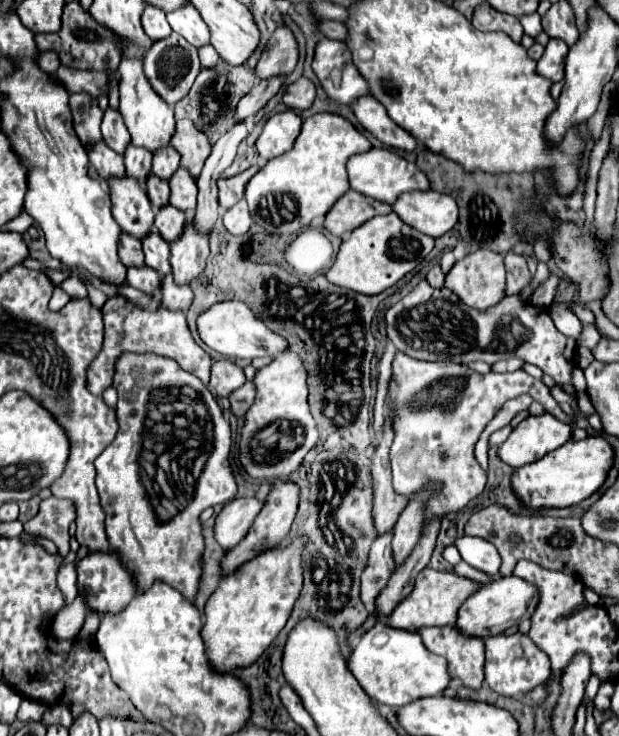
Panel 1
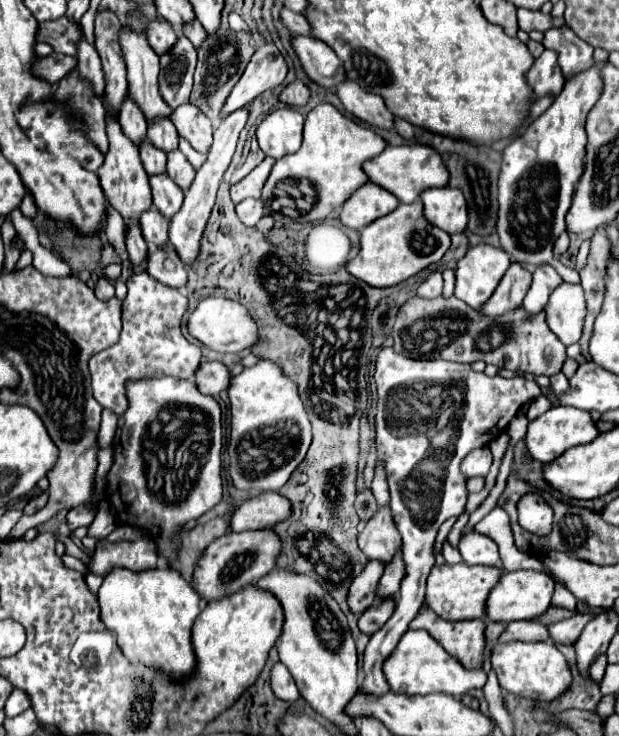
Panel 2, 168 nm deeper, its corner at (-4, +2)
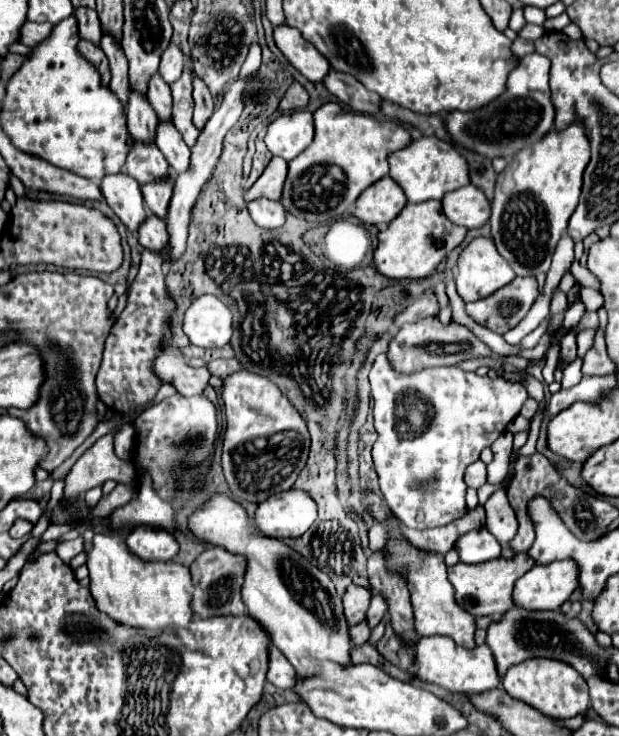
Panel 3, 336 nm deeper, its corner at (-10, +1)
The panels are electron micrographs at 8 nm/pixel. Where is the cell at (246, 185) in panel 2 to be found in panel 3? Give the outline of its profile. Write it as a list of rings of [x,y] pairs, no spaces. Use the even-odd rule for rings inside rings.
[[[273,157],[267,169],[263,171],[263,175],[257,179],[257,183],[245,193],[245,201],[259,199],[259,197],[279,201],[283,193],[285,177],[287,177],[287,161],[283,161],[281,157]]]

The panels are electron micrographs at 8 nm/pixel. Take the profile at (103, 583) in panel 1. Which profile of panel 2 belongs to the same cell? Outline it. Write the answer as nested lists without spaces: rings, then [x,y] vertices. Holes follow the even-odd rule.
[[[119,526],[97,544],[89,560],[89,572],[95,576],[105,576],[113,572],[113,568],[145,572],[155,568],[157,564],[159,556],[153,540],[139,528]]]

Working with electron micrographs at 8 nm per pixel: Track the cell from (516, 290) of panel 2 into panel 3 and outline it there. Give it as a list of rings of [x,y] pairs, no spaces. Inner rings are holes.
[[[515,277],[509,285],[501,287],[493,295],[467,303],[465,311],[479,325],[503,335],[519,325],[535,303],[535,297],[539,297],[535,277]]]

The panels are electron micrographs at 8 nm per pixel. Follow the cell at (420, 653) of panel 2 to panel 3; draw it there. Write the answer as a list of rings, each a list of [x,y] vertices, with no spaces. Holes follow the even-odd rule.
[[[443,635],[421,637],[415,647],[415,661],[419,669],[417,677],[421,681],[435,683],[451,693],[473,695],[473,693],[483,693],[487,689],[495,689],[501,683],[501,677],[495,669],[495,657],[487,643],[473,649],[465,649],[455,641],[451,641],[451,637],[443,637]]]

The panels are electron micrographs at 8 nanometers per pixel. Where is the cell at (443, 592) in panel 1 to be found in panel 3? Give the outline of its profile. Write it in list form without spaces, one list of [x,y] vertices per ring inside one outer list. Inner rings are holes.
[[[517,553],[517,557],[513,559],[505,559],[505,557],[497,557],[491,559],[487,563],[479,563],[479,565],[467,565],[467,563],[457,563],[455,567],[449,567],[449,581],[455,589],[455,601],[469,611],[473,617],[479,615],[503,615],[505,611],[509,611],[515,603],[513,603],[513,587],[515,581],[525,575],[531,567],[535,565],[535,559],[529,557],[527,553]]]

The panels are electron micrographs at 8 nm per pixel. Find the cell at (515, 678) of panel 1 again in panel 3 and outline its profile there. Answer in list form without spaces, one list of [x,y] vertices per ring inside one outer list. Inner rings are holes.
[[[527,659],[519,665],[513,665],[507,675],[503,677],[503,689],[537,709],[539,713],[553,717],[553,719],[569,719],[575,715],[583,715],[589,707],[589,689],[583,677],[567,663],[553,661],[553,659]]]

